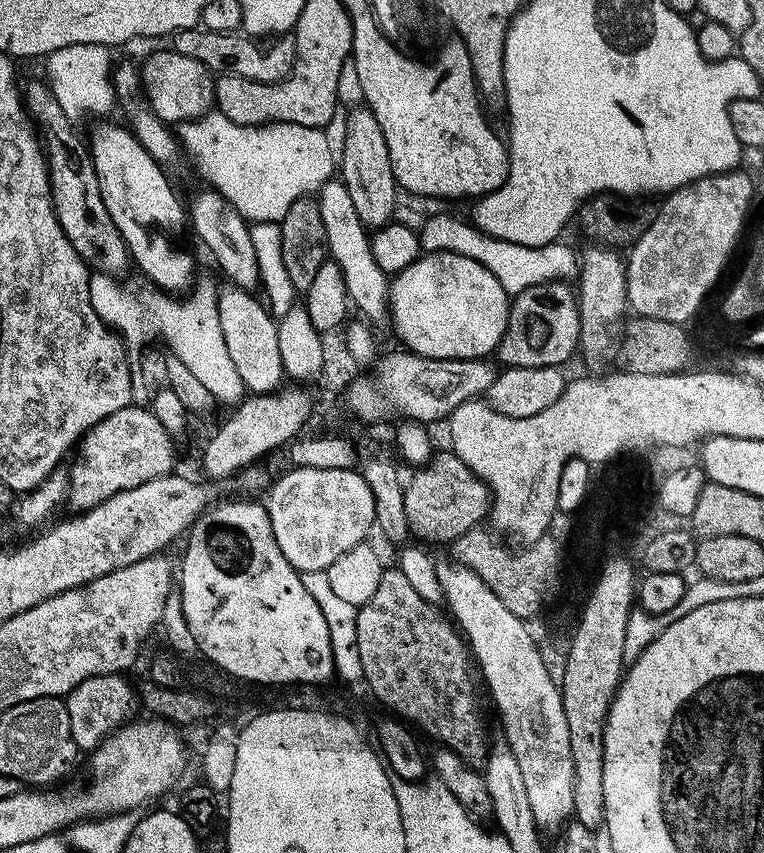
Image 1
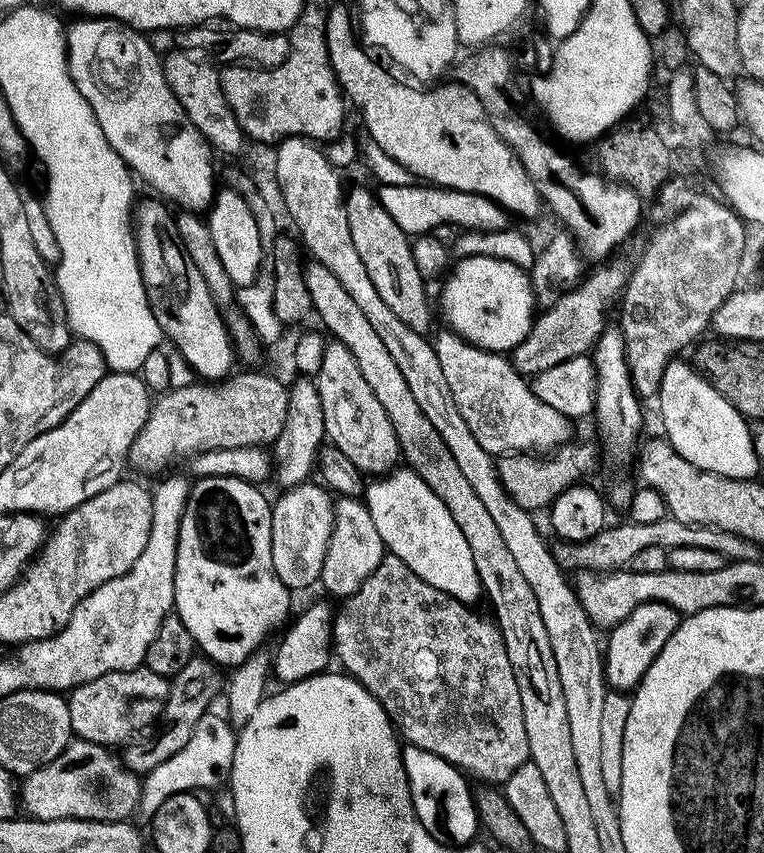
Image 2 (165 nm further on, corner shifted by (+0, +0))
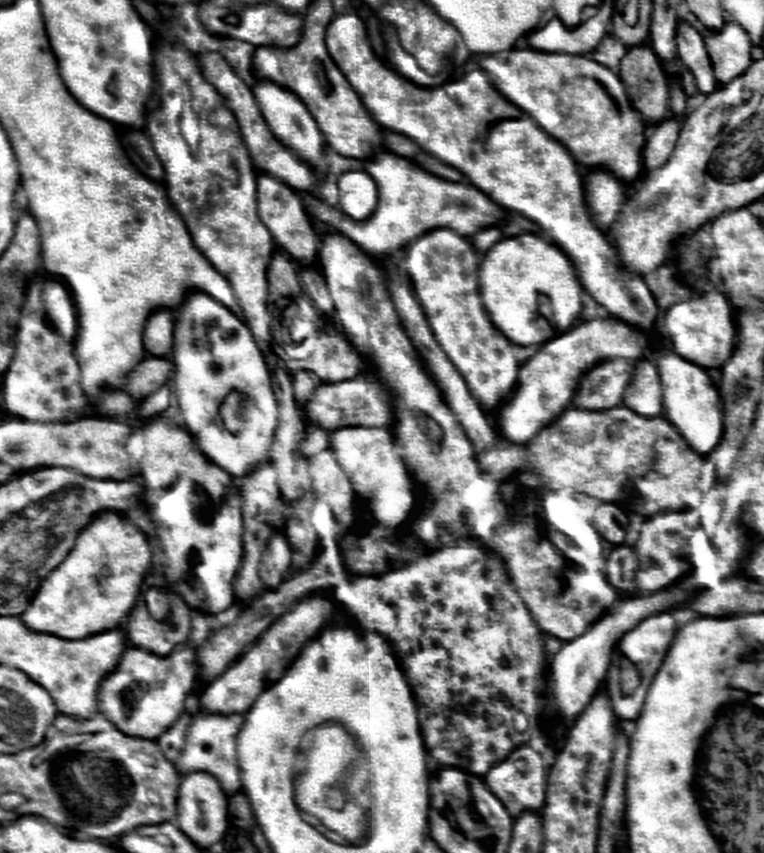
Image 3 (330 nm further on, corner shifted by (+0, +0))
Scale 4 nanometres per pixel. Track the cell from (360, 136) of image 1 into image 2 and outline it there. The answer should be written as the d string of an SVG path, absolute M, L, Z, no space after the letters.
M364 186L350 188L345 195L344 209L354 248L378 294L381 295L382 302L416 333L429 333L432 314L424 286L426 280L416 266L411 239L381 206L373 189L370 191Z

